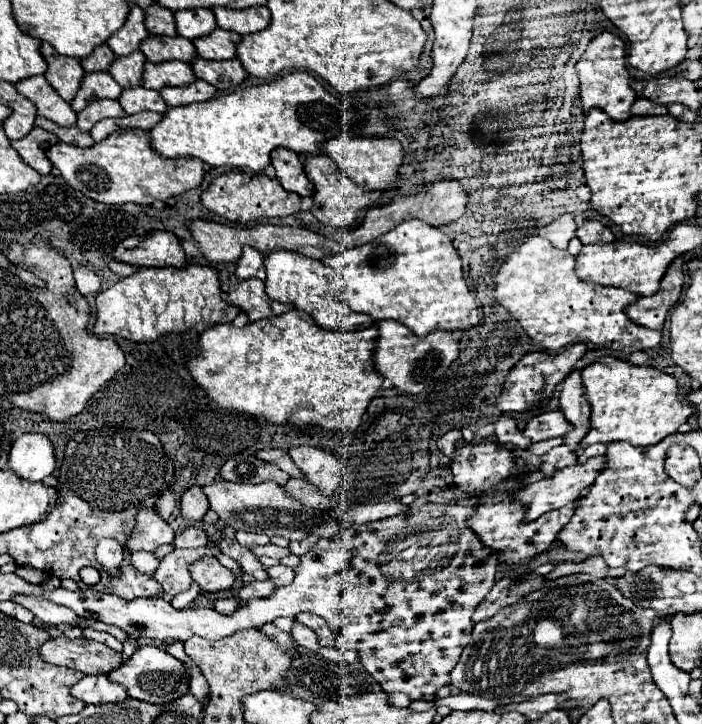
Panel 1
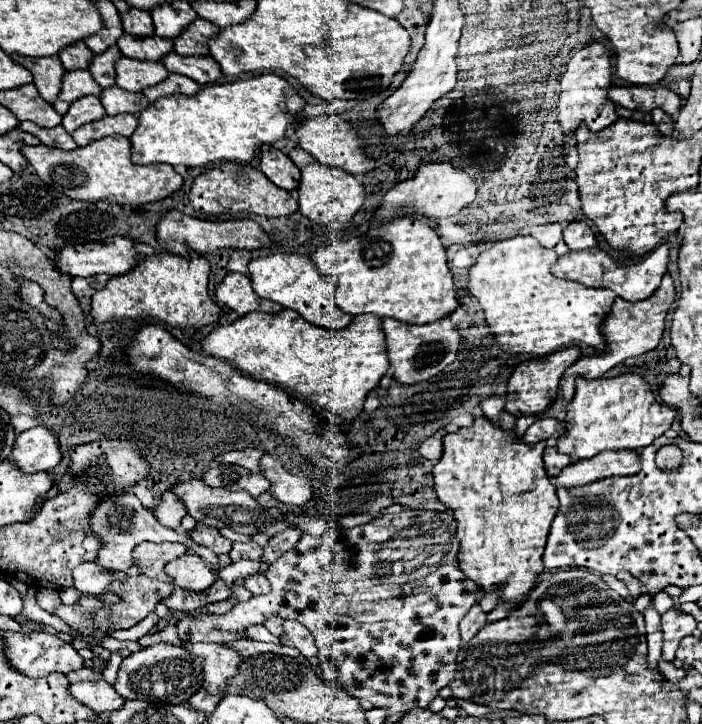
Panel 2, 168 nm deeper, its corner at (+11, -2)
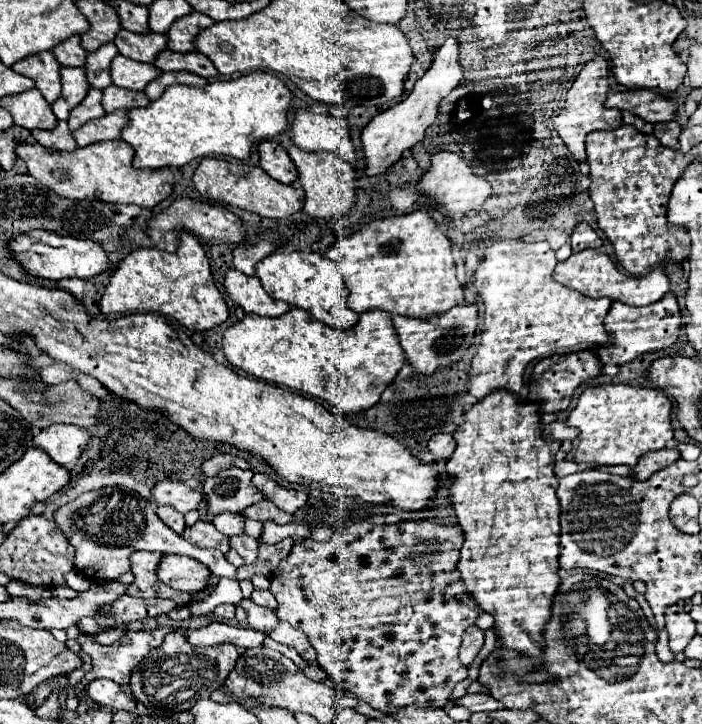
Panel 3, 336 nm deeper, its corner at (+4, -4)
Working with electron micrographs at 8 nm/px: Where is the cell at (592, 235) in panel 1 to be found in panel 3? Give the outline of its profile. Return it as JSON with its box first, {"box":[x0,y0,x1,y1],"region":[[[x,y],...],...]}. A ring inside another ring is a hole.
{"box":[571,223,603,253],"region":[[[579,223],[571,235],[571,247],[573,247],[573,253],[579,253],[587,247],[601,247],[603,241],[599,239],[599,235],[591,229],[591,225],[587,223]]]}

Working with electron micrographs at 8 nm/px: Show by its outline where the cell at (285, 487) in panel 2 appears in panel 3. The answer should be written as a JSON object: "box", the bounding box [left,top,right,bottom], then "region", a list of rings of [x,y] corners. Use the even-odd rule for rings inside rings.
{"box":[253,473,307,513],"region":[[[255,473],[253,483],[257,489],[261,489],[265,493],[265,497],[269,501],[273,501],[279,509],[283,509],[287,513],[295,513],[299,507],[303,507],[307,503],[307,493],[295,491],[295,489],[285,489],[265,473]]]}

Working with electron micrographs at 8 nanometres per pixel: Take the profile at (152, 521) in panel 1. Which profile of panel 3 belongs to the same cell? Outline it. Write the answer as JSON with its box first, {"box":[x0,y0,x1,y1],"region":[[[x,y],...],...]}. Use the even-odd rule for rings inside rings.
{"box":[55,487,235,581],"region":[[[103,487],[97,491],[87,491],[71,503],[65,503],[55,511],[55,523],[67,537],[71,545],[77,547],[75,567],[83,575],[95,581],[103,579],[119,579],[119,575],[131,571],[131,553],[137,549],[143,551],[159,551],[159,553],[175,553],[187,555],[191,559],[201,561],[209,567],[209,571],[217,577],[235,579],[235,567],[225,559],[219,549],[203,549],[189,543],[183,535],[177,535],[171,527],[167,527],[151,507],[151,503],[135,491],[123,487]]]}

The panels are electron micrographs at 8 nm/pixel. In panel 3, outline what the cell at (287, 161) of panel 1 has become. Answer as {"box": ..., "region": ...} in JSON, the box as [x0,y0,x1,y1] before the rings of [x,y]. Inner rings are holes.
{"box":[259,141,297,185],"region":[[[263,141],[259,145],[261,167],[279,183],[291,185],[297,179],[297,167],[293,165],[289,153],[275,141]]]}

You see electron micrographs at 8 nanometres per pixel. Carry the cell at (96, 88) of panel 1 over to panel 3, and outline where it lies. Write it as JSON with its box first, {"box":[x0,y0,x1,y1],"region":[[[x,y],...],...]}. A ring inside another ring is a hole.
{"box":[51,67,91,119],"region":[[[63,67],[61,69],[61,83],[63,83],[61,97],[51,107],[53,107],[53,113],[57,119],[67,119],[69,111],[85,99],[91,85],[85,77],[83,67]]]}

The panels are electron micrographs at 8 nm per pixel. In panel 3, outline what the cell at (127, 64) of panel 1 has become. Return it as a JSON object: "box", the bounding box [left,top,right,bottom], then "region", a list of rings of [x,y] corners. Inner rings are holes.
{"box":[85,43,117,89],"region":[[[113,43],[103,45],[103,49],[97,49],[95,53],[87,55],[87,65],[85,65],[85,73],[87,73],[87,81],[91,87],[95,89],[105,89],[111,85],[111,77],[109,77],[109,67],[111,61],[117,55],[117,47]]]}

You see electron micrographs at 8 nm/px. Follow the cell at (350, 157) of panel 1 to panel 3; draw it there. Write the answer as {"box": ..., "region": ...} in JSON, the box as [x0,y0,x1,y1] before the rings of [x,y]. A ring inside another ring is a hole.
{"box":[291,109,357,163],"region":[[[299,109],[291,129],[291,141],[309,153],[331,151],[347,163],[357,161],[355,147],[351,145],[351,135],[345,119],[333,115],[315,115],[311,111]]]}

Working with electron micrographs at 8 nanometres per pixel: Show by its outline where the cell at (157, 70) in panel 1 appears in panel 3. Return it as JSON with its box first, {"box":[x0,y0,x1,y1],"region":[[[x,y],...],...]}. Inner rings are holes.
{"box":[111,55,163,91],"region":[[[117,55],[111,63],[111,79],[117,87],[125,87],[131,91],[143,91],[147,83],[157,79],[163,71],[151,63],[139,63]]]}

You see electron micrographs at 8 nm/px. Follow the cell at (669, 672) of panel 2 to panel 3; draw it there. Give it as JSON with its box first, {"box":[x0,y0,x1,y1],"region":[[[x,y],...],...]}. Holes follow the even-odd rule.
{"box":[657,633,675,663],"region":[[[659,633],[659,639],[657,639],[657,657],[661,663],[669,663],[671,659],[675,659],[675,655],[669,651],[669,645],[667,645],[667,633]]]}

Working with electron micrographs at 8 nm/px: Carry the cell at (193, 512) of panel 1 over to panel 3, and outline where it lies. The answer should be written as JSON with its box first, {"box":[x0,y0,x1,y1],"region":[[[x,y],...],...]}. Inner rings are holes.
{"box":[157,505,185,533],"region":[[[161,505],[161,507],[157,507],[157,515],[159,515],[159,519],[165,523],[165,525],[169,525],[175,533],[183,533],[183,529],[185,529],[185,519],[183,519],[183,515],[177,511],[177,509],[173,509],[171,505]]]}

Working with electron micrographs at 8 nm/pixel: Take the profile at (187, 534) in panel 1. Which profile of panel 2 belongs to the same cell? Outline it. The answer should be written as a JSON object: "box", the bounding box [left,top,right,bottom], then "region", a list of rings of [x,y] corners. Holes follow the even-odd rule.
{"box":[132,543,186,581],"region":[[[140,543],[134,547],[132,557],[134,565],[138,565],[138,571],[142,575],[148,575],[158,581],[170,581],[170,577],[164,573],[164,563],[172,561],[174,557],[180,557],[186,553],[186,547],[182,543]]]}

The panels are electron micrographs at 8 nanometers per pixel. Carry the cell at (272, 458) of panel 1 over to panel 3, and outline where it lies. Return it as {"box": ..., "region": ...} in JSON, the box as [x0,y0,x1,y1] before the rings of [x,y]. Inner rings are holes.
{"box":[203,453,251,477],"region":[[[219,453],[219,455],[213,455],[211,459],[207,459],[207,461],[203,463],[203,473],[205,473],[207,477],[213,477],[213,475],[217,475],[221,469],[231,467],[231,465],[241,467],[241,469],[251,469],[251,463],[249,463],[245,457],[241,457],[241,455],[229,455],[229,453]]]}

